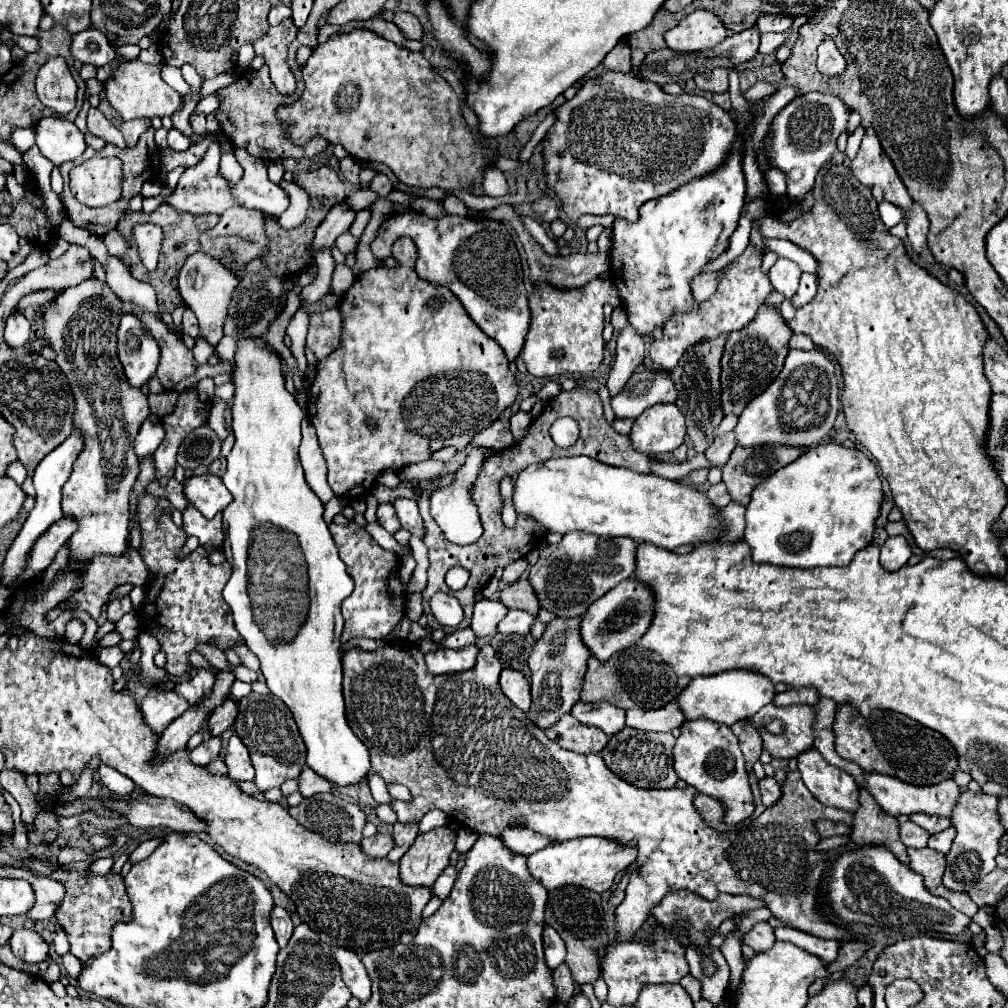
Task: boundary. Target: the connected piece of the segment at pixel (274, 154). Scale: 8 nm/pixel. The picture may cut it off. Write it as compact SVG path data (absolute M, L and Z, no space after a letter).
M261 66L259 70L245 70L235 84L219 90L217 94L223 98L217 110L217 120L221 124L221 130L231 138L233 146L247 150L251 156L261 158L267 164L277 162L283 156L295 160L313 158L315 154L321 154L327 148L327 140L323 136L313 136L305 146L297 146L287 138L287 128L279 122L277 108L295 102L301 96L301 92L295 90L293 94L279 94L269 78L267 66Z

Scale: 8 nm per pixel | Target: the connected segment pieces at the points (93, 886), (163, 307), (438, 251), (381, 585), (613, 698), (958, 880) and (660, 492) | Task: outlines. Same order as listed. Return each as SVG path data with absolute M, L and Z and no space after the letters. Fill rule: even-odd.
M29 860L25 862L25 868L49 876L65 886L65 898L55 910L55 920L61 926L61 930L69 936L69 952L73 952L81 962L85 962L93 954L109 950L113 926L131 920L131 902L125 892L121 874L109 872L105 876L93 876L91 870L69 870L63 866L55 866L51 860Z
M161 204L157 210L153 210L153 212L149 212L149 214L147 214L147 212L127 212L127 214L119 220L119 224L117 224L115 230L121 232L121 236L127 240L127 246L129 246L125 258L119 258L119 260L129 268L129 272L131 272L137 280L149 280L149 282L151 282L151 286L153 286L155 292L157 292L157 304L159 304L159 312L161 312L161 314L163 314L163 312L173 312L173 310L177 308L181 296L179 296L179 292L171 286L171 278L175 278L175 276L179 274L181 266L185 264L185 260L187 260L193 252L199 250L199 236L201 236L205 230L213 228L213 226L217 224L217 220L219 220L217 214L193 216L193 214L189 214L189 212L179 212L179 210L171 208L169 204ZM139 222L153 222L153 224L161 226L161 230L163 230L161 256L159 256L159 266L157 266L155 272L147 272L147 270L145 270L145 266L143 266L141 260L139 260L137 250L131 246L131 228L133 228L135 224L139 224Z
M409 210L389 216L371 242L375 258L389 258L393 242L401 236L409 236L419 252L417 274L425 280L449 288L465 306L471 320L495 342L501 344L509 362L513 362L529 332L531 312L527 304L527 292L523 284L523 268L519 252L509 230L495 220L441 216L429 218L421 212Z
M355 522L347 526L337 526L329 524L329 530L333 534L333 540L339 548L339 556L347 566L349 576L355 582L355 590L351 592L349 598L343 600L343 618L345 618L345 628L341 642L347 642L355 636L361 638L383 638L387 636L403 618L407 598L415 592L423 592L427 586L427 568L429 568L429 558L427 558L427 548L422 538L410 537L410 549L416 561L415 572L411 574L411 580L407 584L401 582L399 576L399 556L395 552L383 550L367 530L357 526ZM351 602L351 604L347 604Z
M631 646L631 648L625 648L623 652L617 652L607 662L599 662L599 660L595 660L595 656L589 656L585 682L583 682L579 696L583 702L605 700L623 710L629 710L635 706L651 710L651 708L665 706L667 702L671 702L677 696L675 684L677 684L677 676L673 672L673 668L661 660L661 656L657 656L651 650Z
M961 792L959 804L955 804L955 816L951 816L951 824L957 832L951 850L947 852L947 868L943 874L943 884L955 892L967 892L975 886L985 874L995 868L995 856L999 854L999 840L1005 834L1003 824L997 814L999 796L983 794L983 792Z
M587 456L557 458L525 468L515 478L513 502L517 514L533 516L549 532L559 534L583 530L597 536L629 536L665 550L681 544L713 544L725 534L721 510L693 484L607 466Z

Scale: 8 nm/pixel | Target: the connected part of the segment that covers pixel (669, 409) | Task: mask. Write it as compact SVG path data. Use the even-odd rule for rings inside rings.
M655 404L637 416L629 438L647 456L673 452L683 444L685 418L675 404Z

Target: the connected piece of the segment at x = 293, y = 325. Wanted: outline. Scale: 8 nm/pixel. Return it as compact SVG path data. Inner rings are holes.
M297 310L297 314L291 318L289 326L287 326L287 336L291 338L291 352L297 358L299 370L305 372L307 368L307 360L305 360L305 336L307 336L307 324L309 324L309 314L305 310Z

